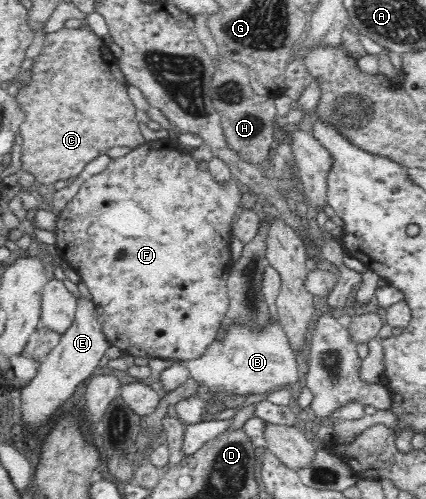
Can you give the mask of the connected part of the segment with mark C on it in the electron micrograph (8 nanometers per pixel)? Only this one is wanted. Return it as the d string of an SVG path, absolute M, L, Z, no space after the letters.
M87 28L62 29L51 32L45 40L41 54L30 64L33 76L26 80L16 96L19 105L26 112L26 122L21 126L22 169L31 172L37 181L52 185L59 180L69 181L83 172L99 154L106 153L113 146L129 146L135 149L145 144L141 135L136 108L127 93L127 80L108 50L108 46Z

